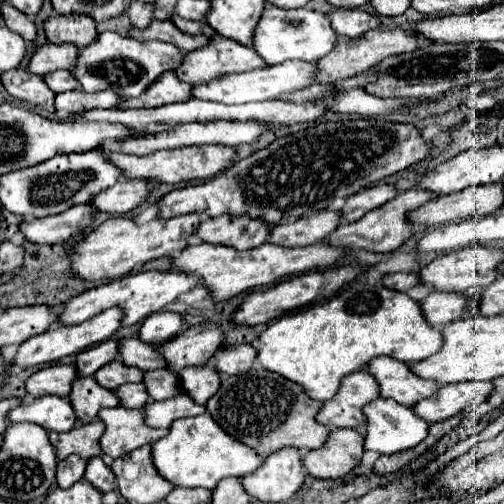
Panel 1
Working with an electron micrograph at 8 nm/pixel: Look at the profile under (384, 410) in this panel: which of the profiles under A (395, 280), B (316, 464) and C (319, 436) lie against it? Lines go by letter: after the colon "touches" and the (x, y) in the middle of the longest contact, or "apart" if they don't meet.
A: apart
B: touches (363, 440)
C: apart

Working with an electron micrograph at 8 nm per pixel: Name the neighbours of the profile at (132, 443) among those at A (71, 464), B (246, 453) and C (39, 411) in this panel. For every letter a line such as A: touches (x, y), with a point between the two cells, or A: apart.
A: apart
B: touches (162, 437)
C: apart

